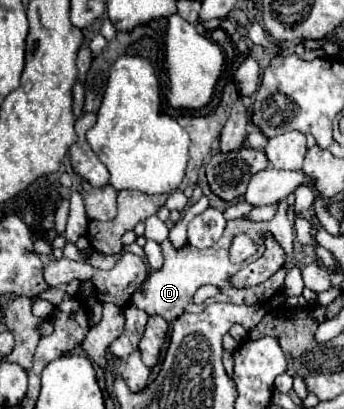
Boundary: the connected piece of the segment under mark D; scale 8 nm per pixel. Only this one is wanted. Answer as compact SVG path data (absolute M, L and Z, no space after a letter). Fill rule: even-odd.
M283 200L281 204L277 204L277 214L275 214L273 220L269 220L269 222L249 222L249 220L245 220L245 218L229 220L229 222L227 222L227 228L225 228L225 232L223 232L223 236L221 236L221 240L219 240L215 246L207 248L207 250L197 250L197 248L189 246L189 244L185 244L183 248L175 250L169 240L161 242L163 256L165 256L165 264L163 264L161 270L153 272L151 278L149 278L147 282L143 282L143 286L131 296L131 304L137 306L137 308L141 308L141 310L145 310L149 316L159 314L159 316L163 316L167 322L177 320L177 318L179 318L181 314L185 314L185 312L201 312L207 304L213 302L249 304L249 306L251 306L251 304L265 304L275 292L281 290L283 278L285 278L285 274L287 274L287 264L283 265L283 268L281 268L279 272L275 272L269 280L265 280L263 284L257 284L257 286L253 286L253 288L235 288L235 286L231 286L229 278L231 278L231 274L235 274L237 270L241 270L241 268L250 263L250 261L257 259L257 255L262 254L264 242L263 238L261 238L261 234L267 232L267 230L273 232L275 240L277 240L286 253L286 261L291 262L293 258L293 238L295 238L295 230L293 222L288 216L288 212L287 200ZM241 232L243 232L245 236L253 238L257 251L255 255L245 260L245 262L233 264L231 258L229 258L229 246L231 246L233 238L235 238L237 234L241 234ZM205 284L215 284L215 286L219 286L219 288L221 288L221 294L209 298L209 300L203 302L203 304L195 304L195 302L193 302L193 296L195 296L195 292L197 292L201 286L205 286Z

